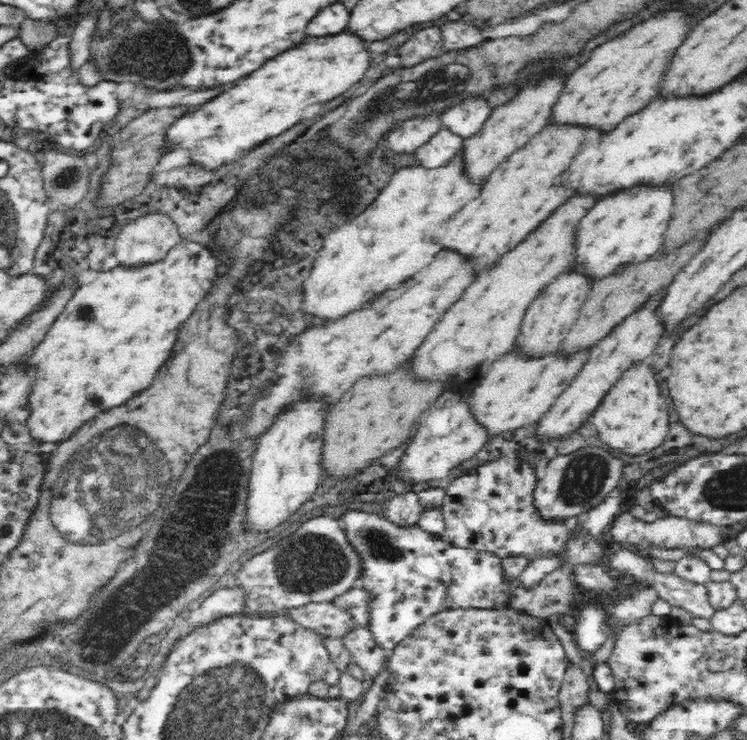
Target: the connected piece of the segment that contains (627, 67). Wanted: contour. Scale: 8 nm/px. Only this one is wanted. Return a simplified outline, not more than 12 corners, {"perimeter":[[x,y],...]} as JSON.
{"perimeter":[[668,12],[566,78],[554,126],[610,132],[656,96],[688,20]]}

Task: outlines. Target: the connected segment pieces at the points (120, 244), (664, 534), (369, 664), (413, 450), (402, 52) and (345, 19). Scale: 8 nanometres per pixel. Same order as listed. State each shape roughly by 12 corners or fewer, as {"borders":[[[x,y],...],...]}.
{"borders":[[[147,214],[122,227],[120,266],[162,260],[183,240],[168,215]],[[626,508],[608,530],[611,544],[672,553],[725,542],[726,526],[682,517],[654,522]],[[368,627],[351,630],[343,644],[352,662],[373,680],[386,670],[389,650]],[[444,392],[424,414],[396,474],[442,484],[486,432],[466,394]],[[441,27],[424,28],[399,46],[404,67],[445,51]],[[338,2],[324,8],[306,28],[328,36],[347,28],[351,12]]]}

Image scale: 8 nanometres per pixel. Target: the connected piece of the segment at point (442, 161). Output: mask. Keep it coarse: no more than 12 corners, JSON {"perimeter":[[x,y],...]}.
{"perimeter":[[442,128],[415,150],[418,166],[448,166],[462,137]]}

